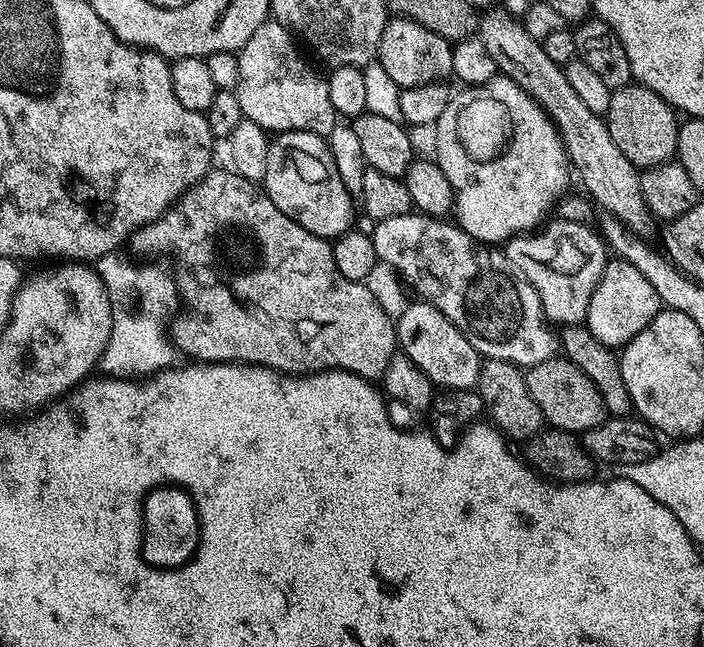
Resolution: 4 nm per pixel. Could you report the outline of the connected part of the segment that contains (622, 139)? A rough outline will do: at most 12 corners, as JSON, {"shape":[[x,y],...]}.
{"shape":[[645,84],[613,88],[606,123],[637,170],[676,156],[678,113]]}

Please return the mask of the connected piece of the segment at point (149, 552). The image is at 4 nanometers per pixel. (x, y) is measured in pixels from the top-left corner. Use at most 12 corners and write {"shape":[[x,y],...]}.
{"shape":[[179,485],[144,499],[141,555],[179,568],[196,553],[196,505]]}

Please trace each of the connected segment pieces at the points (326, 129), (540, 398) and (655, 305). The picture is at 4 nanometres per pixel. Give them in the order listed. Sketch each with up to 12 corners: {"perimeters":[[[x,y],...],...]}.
{"perimeters":[[[265,21],[238,53],[236,97],[267,132],[331,137],[328,81]],[[563,355],[524,372],[545,425],[583,434],[606,419],[598,386]],[[609,259],[590,298],[590,334],[623,349],[662,310],[649,280]]]}

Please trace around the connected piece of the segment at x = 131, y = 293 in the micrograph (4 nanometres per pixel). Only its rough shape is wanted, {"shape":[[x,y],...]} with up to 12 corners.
{"shape":[[120,254],[94,267],[112,303],[108,378],[173,367],[177,277]]}

